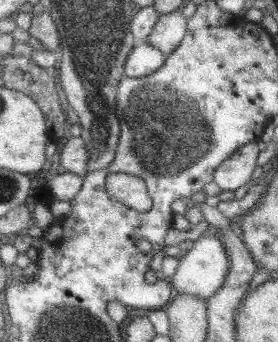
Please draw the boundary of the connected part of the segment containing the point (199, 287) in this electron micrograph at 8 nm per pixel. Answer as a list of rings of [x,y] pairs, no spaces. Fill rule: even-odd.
[[[208,231],[182,259],[179,260],[179,267],[176,274],[169,279],[173,293],[197,297],[200,300],[208,300],[223,285],[229,273],[229,258],[225,243],[216,231]]]

